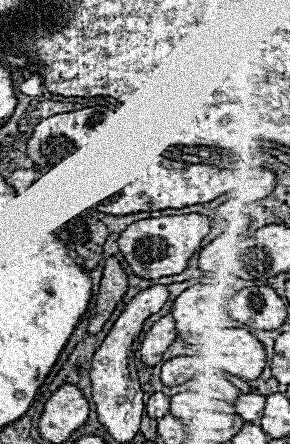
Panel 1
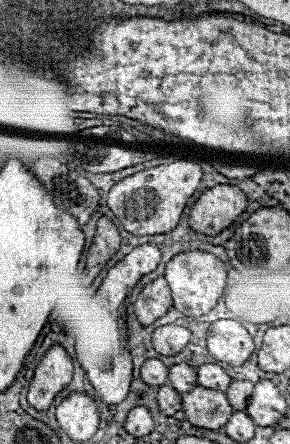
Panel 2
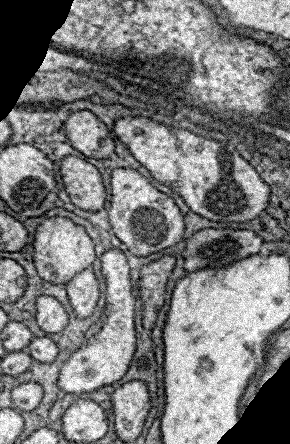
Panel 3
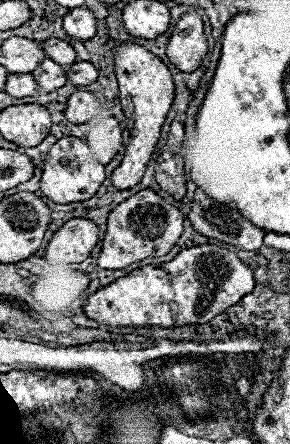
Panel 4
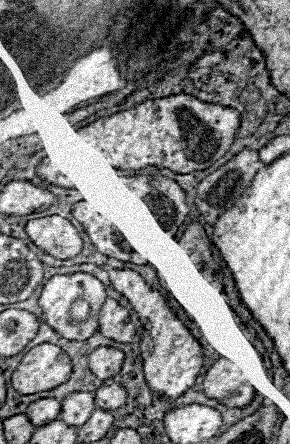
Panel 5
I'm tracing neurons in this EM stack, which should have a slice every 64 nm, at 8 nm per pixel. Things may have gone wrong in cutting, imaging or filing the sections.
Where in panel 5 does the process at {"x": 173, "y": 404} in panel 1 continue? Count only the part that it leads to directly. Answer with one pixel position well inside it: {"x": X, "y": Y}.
{"x": 75, "y": 409}

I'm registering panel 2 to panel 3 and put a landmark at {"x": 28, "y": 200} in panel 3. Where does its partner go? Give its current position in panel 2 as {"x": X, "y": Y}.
{"x": 254, "y": 262}

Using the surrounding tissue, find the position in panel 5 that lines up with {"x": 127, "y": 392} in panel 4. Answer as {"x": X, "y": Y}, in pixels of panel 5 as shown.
{"x": 83, "y": 58}

